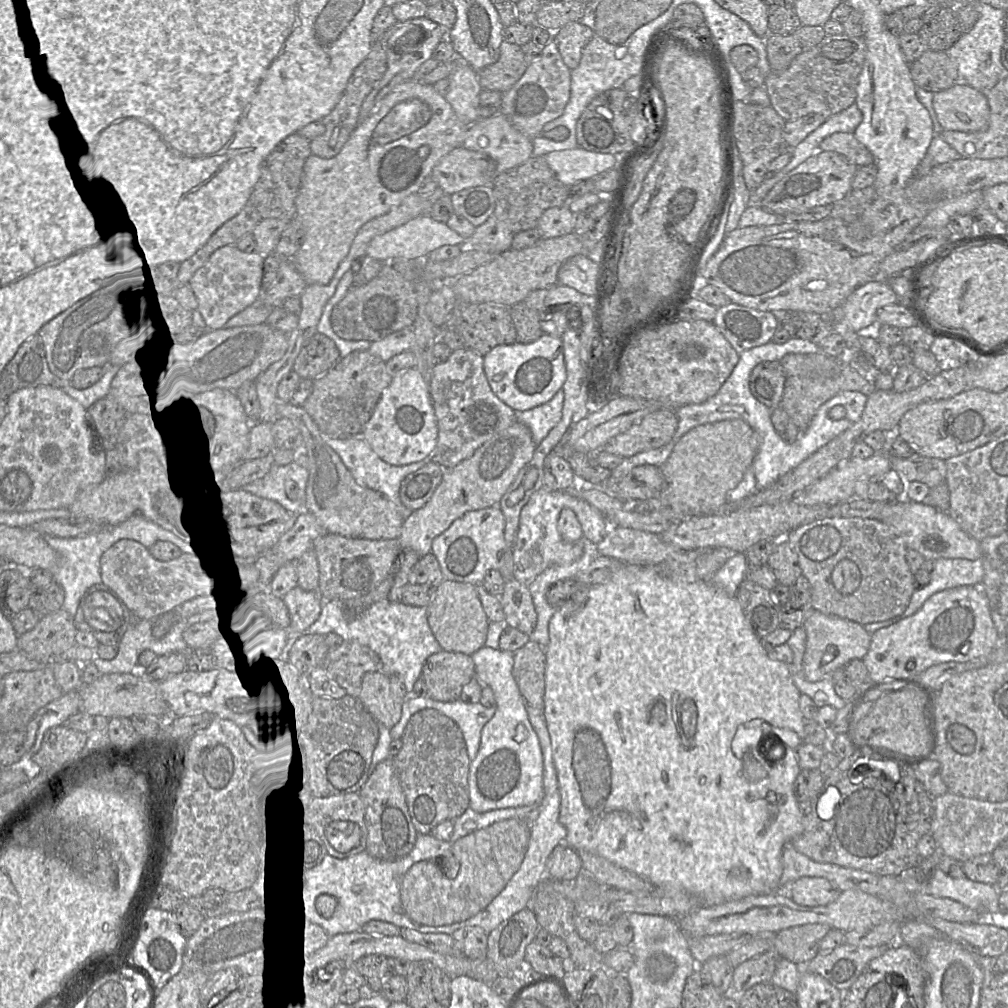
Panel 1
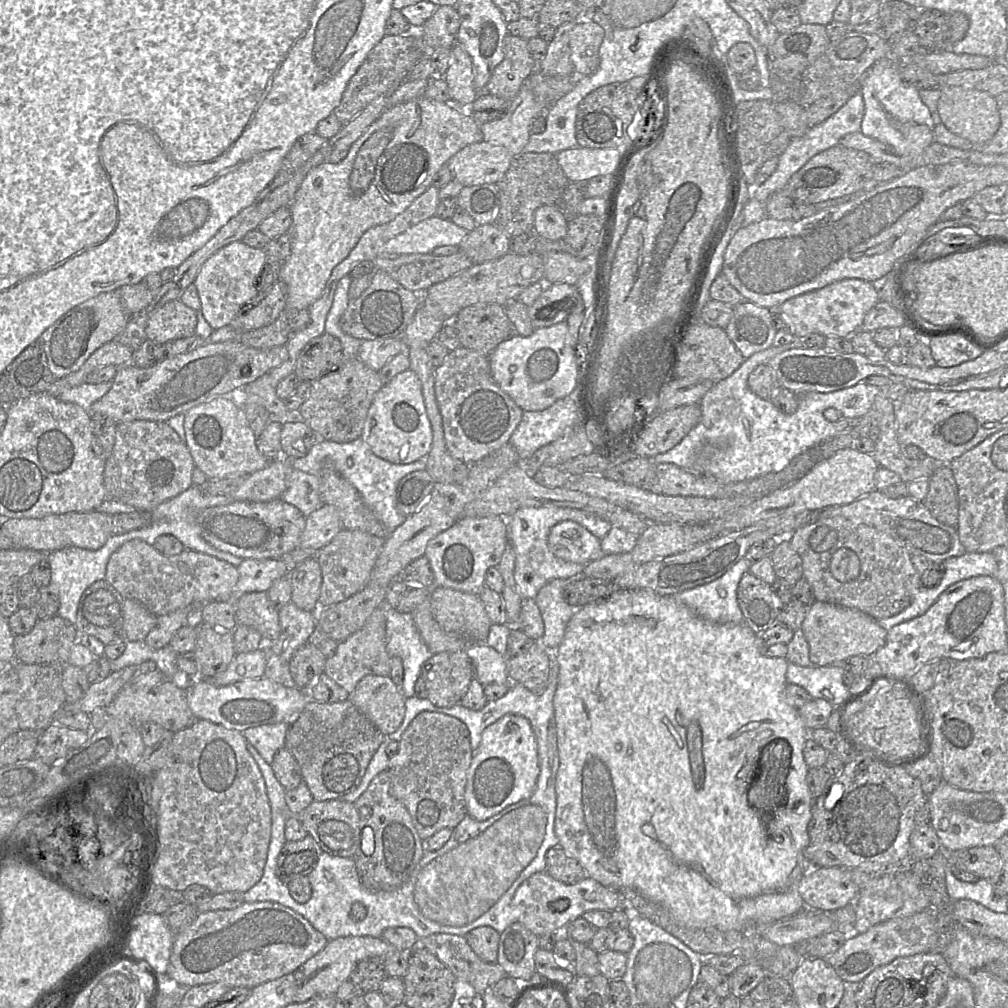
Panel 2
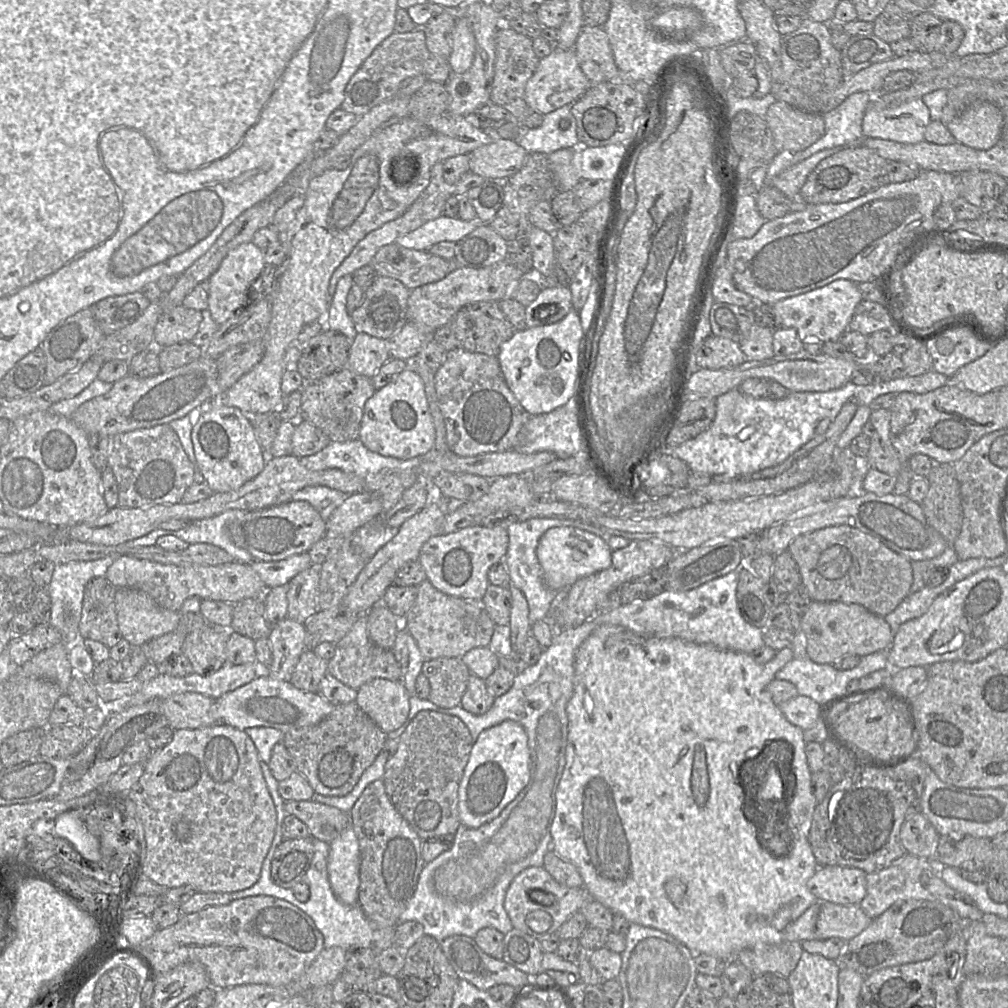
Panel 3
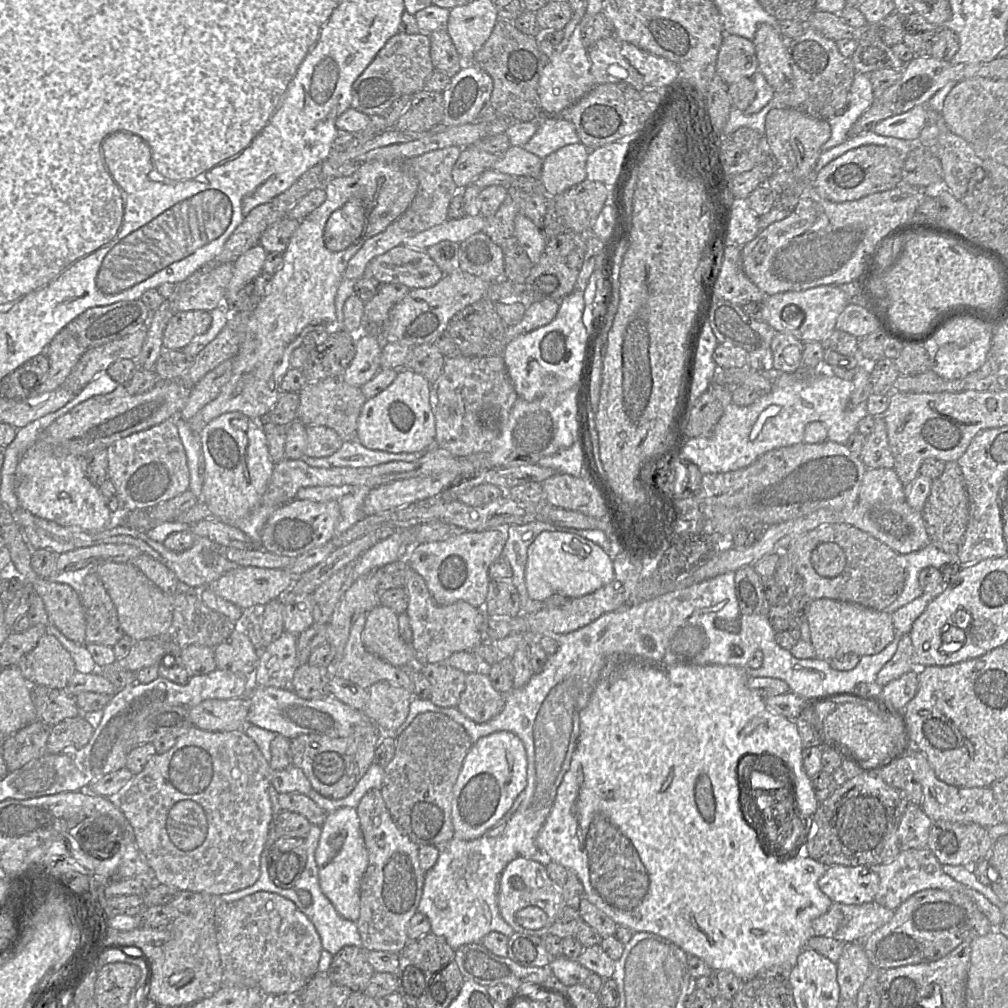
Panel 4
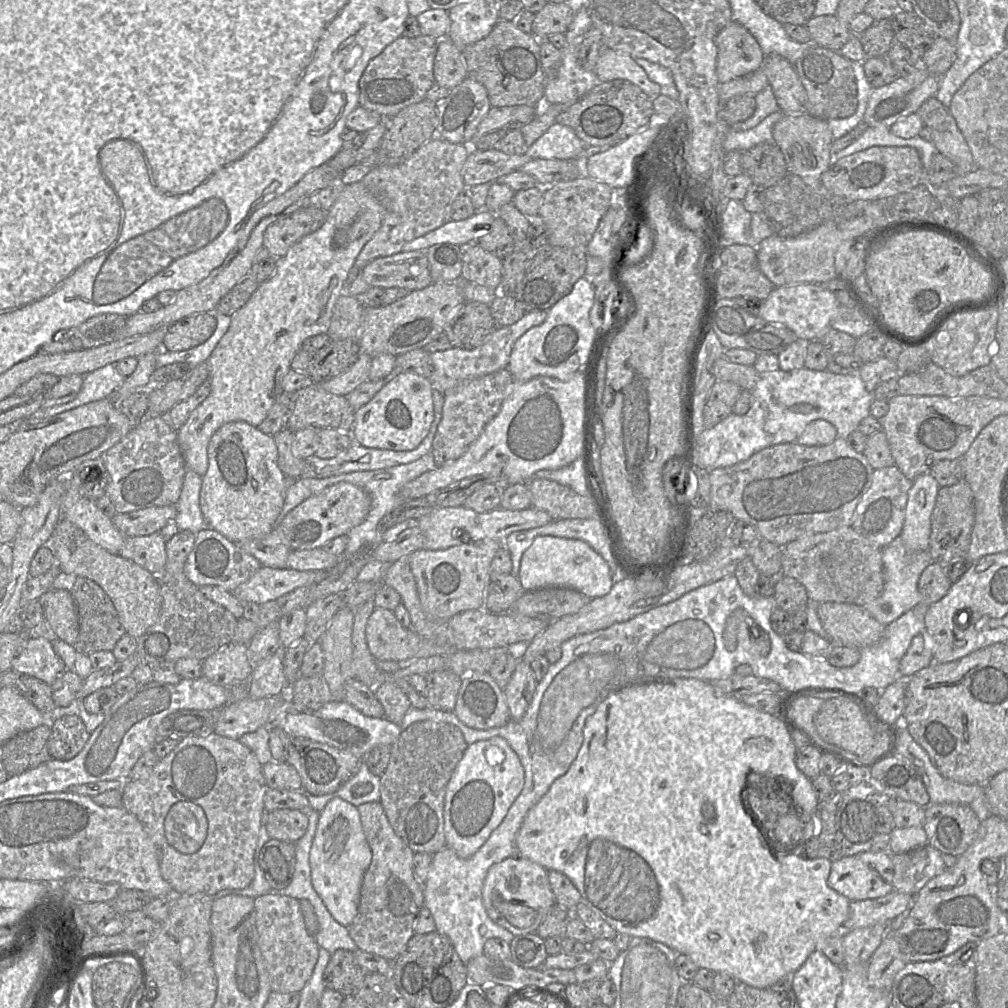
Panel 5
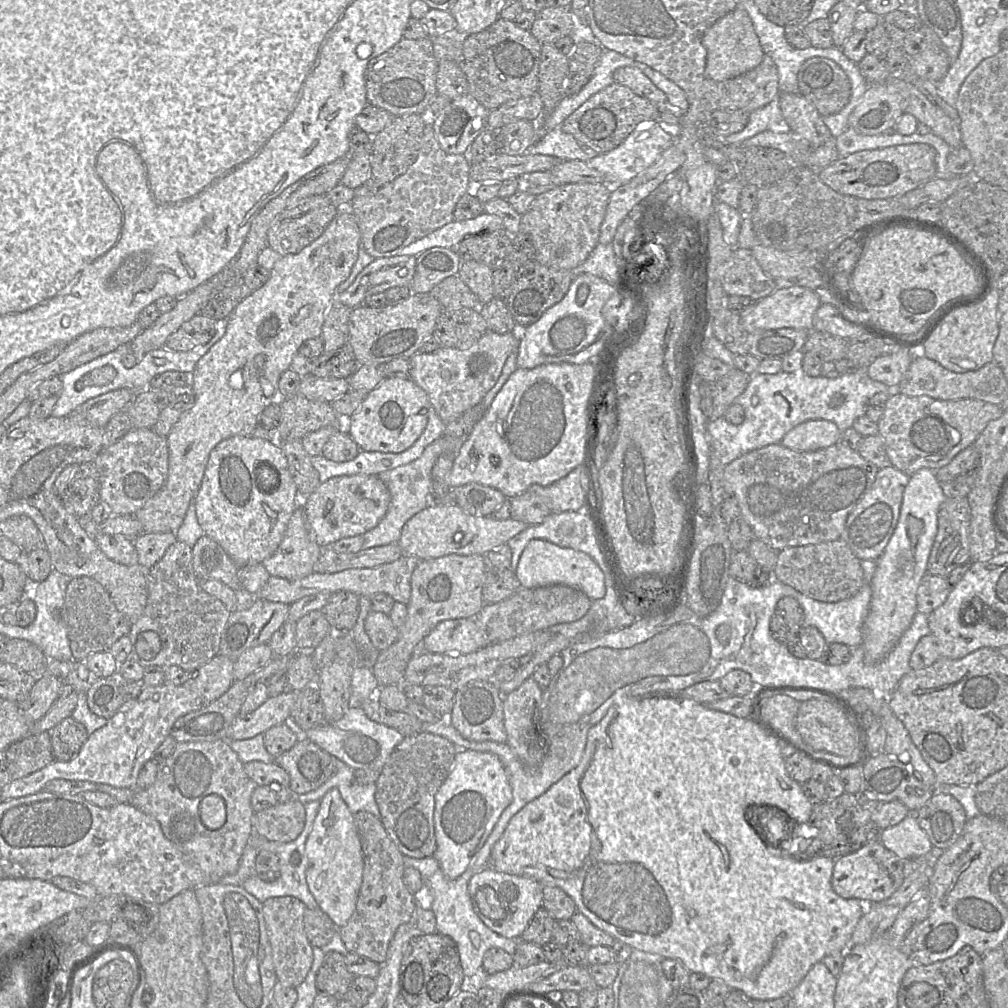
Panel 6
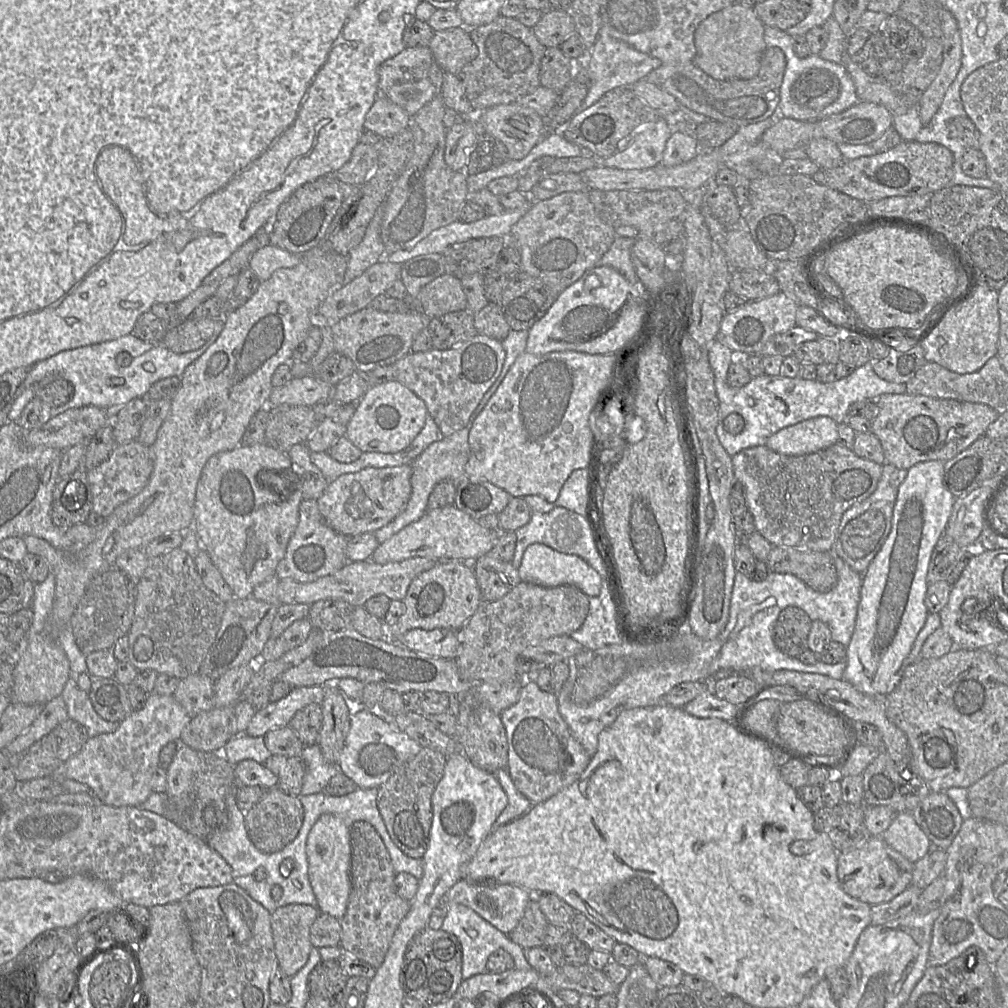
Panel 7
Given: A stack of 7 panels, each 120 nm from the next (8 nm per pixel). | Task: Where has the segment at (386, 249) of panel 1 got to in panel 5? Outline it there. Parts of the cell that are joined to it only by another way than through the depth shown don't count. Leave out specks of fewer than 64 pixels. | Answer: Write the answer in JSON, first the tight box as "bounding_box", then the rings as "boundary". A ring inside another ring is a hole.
{"bounding_box":[402,209,495,251],"boundary":[[[488,209],[478,210],[473,216],[465,220],[452,220],[423,236],[405,243],[402,251],[426,251],[430,246],[442,243],[458,246],[472,244],[491,231],[494,219],[495,213]]]}

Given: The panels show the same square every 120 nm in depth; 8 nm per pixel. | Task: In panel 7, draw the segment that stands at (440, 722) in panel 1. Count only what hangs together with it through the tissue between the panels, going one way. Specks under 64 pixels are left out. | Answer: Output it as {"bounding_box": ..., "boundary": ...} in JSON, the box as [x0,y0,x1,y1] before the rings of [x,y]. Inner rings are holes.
{"bounding_box":[377,748,447,859],"boundary":[[[424,748],[378,787],[377,806],[394,844],[407,856],[421,859],[428,847],[433,820],[432,794],[443,777],[447,756]]]}

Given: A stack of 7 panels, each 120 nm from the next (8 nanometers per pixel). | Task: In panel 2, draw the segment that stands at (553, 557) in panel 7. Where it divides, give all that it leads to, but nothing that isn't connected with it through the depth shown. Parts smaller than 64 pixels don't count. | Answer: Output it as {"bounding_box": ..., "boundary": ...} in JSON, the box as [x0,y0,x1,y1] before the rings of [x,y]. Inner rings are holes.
{"bounding_box":[550,521,604,564],"boundary":[[[563,521],[551,528],[550,551],[568,562],[587,564],[604,555],[601,540],[575,521]]]}

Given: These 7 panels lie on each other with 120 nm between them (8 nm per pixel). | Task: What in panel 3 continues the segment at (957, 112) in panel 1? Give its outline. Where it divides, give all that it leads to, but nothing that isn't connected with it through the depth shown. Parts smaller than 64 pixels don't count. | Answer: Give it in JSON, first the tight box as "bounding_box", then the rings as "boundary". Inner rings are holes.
{"bounding_box":[946,100,1003,150],"boundary":[[[979,100],[970,104],[946,127],[957,143],[988,150],[1001,139],[1003,113],[995,104]]]}

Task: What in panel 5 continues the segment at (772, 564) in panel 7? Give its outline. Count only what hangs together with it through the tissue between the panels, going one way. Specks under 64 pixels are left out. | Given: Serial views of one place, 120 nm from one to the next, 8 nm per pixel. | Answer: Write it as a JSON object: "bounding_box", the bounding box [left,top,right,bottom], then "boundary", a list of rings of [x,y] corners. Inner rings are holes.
{"bounding_box":[781,526,884,606],"boundary":[[[851,526],[803,535],[787,543],[782,548],[781,562],[781,574],[798,580],[811,601],[865,606],[876,600],[884,590],[882,549],[870,543]]]}

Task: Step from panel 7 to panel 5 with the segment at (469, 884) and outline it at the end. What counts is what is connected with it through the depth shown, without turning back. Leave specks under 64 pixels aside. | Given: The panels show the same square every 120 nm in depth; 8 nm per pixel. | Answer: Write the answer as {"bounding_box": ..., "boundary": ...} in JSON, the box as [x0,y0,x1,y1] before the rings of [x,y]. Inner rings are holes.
{"bounding_box":[483,856,555,936],"boundary":[[[512,856],[493,864],[483,884],[483,905],[489,918],[514,936],[535,933],[555,904],[548,871],[535,862]]]}

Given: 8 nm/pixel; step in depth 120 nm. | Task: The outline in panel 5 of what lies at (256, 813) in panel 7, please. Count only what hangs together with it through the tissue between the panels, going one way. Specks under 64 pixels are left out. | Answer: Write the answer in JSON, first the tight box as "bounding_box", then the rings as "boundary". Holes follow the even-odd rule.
{"bounding_box":[266,809,308,843],"boundary":[[[277,809],[266,814],[270,839],[296,843],[308,828],[308,816],[298,810]]]}

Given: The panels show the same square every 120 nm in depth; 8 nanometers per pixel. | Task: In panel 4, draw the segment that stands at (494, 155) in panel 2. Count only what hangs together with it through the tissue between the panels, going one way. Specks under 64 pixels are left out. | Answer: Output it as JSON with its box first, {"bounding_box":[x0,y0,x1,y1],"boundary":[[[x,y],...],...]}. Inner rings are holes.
{"bounding_box":[492,146,543,178],"boundary":[[[510,146],[498,156],[492,169],[515,177],[539,178],[542,165],[543,160],[526,151],[524,147]]]}

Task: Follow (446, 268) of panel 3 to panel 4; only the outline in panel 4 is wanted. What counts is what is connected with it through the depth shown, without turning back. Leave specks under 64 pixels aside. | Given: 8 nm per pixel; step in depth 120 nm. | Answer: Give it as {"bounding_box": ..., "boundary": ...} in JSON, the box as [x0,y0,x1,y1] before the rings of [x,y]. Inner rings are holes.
{"bounding_box":[363,244,444,289],"boundary":[[[401,244],[373,258],[368,263],[363,276],[371,276],[381,283],[401,283],[410,289],[417,289],[434,286],[444,273],[426,250],[411,249]]]}

